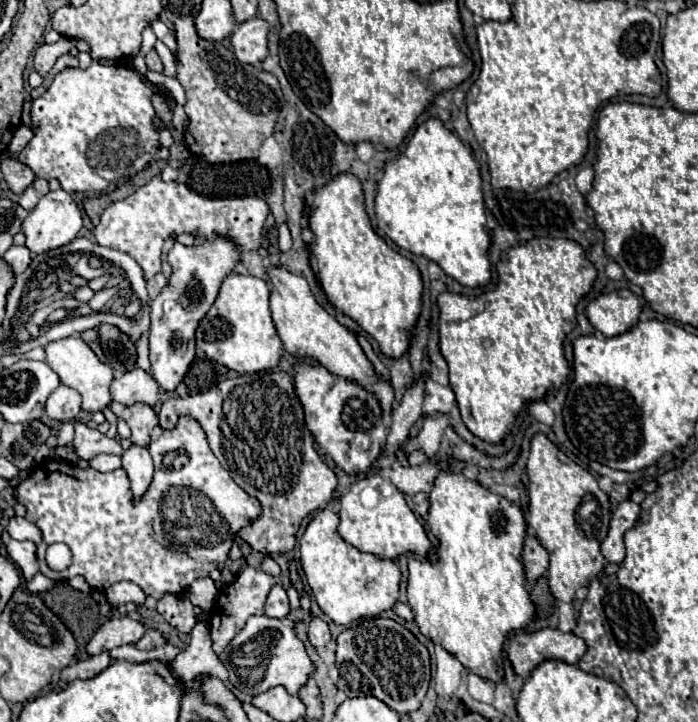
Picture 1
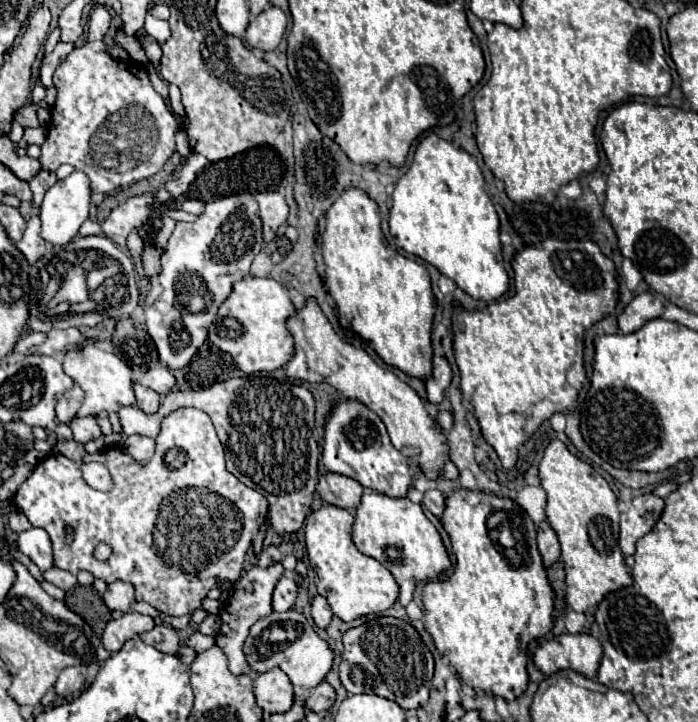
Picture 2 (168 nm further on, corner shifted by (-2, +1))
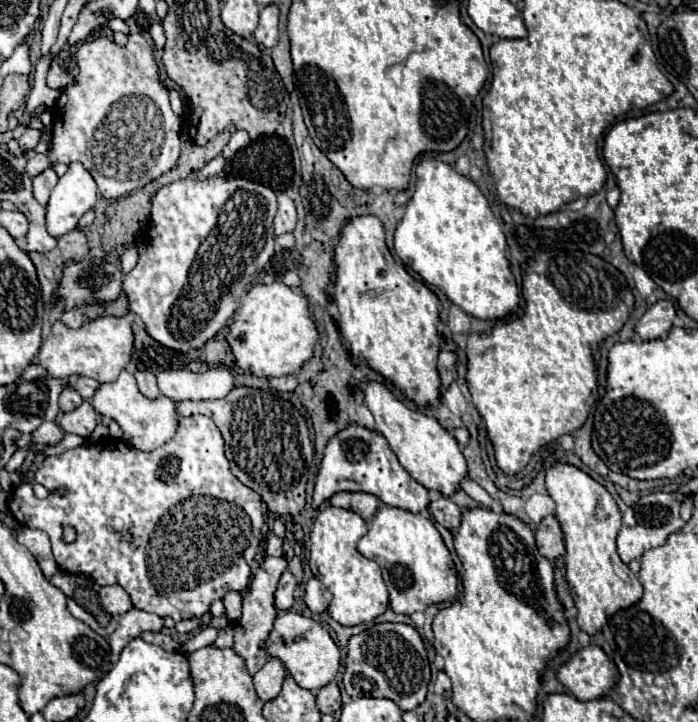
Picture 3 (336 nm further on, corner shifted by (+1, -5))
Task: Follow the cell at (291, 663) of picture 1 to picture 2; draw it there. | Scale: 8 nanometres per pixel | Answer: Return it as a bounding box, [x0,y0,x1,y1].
[243,609,333,689]

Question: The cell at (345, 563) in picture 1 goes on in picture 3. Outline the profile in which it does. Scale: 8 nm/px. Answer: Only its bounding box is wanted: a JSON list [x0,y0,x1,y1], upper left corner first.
[310,505,388,625]

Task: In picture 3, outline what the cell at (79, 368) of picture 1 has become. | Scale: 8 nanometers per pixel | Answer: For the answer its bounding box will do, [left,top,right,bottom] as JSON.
[90,369,178,451]

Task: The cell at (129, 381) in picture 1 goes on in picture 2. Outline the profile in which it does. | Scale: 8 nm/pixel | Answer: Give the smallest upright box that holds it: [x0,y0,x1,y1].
[135,365,175,395]

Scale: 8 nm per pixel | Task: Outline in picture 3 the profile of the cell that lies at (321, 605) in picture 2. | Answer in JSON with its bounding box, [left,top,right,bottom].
[304,577,332,613]

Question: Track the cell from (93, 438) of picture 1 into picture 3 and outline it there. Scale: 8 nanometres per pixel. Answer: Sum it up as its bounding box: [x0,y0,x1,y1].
[60,401,98,439]

